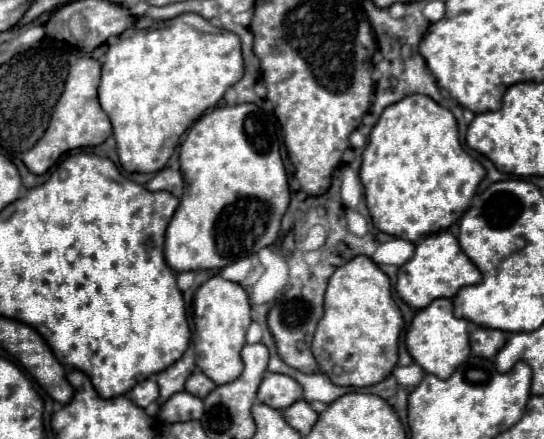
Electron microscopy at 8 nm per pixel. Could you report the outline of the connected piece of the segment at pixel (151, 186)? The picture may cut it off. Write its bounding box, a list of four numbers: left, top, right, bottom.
[146,168,184,196]

